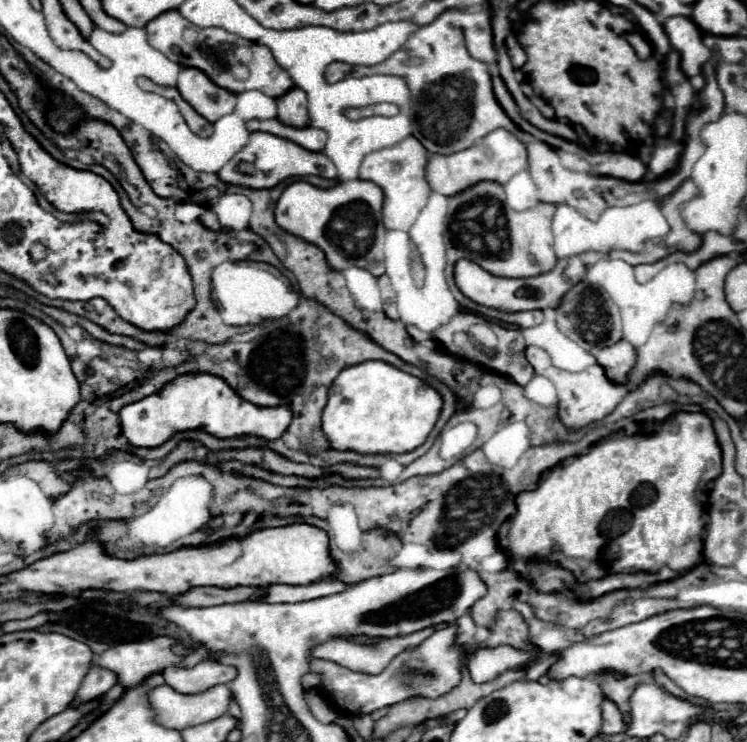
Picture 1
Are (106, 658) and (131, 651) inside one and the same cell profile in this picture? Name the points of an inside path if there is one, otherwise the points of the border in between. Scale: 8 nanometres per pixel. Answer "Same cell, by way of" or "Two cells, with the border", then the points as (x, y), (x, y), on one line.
Same cell, by way of (116, 659)

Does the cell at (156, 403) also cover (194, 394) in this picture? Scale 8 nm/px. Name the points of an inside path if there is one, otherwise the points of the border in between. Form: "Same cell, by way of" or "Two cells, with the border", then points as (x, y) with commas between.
Same cell, by way of (175, 400)

